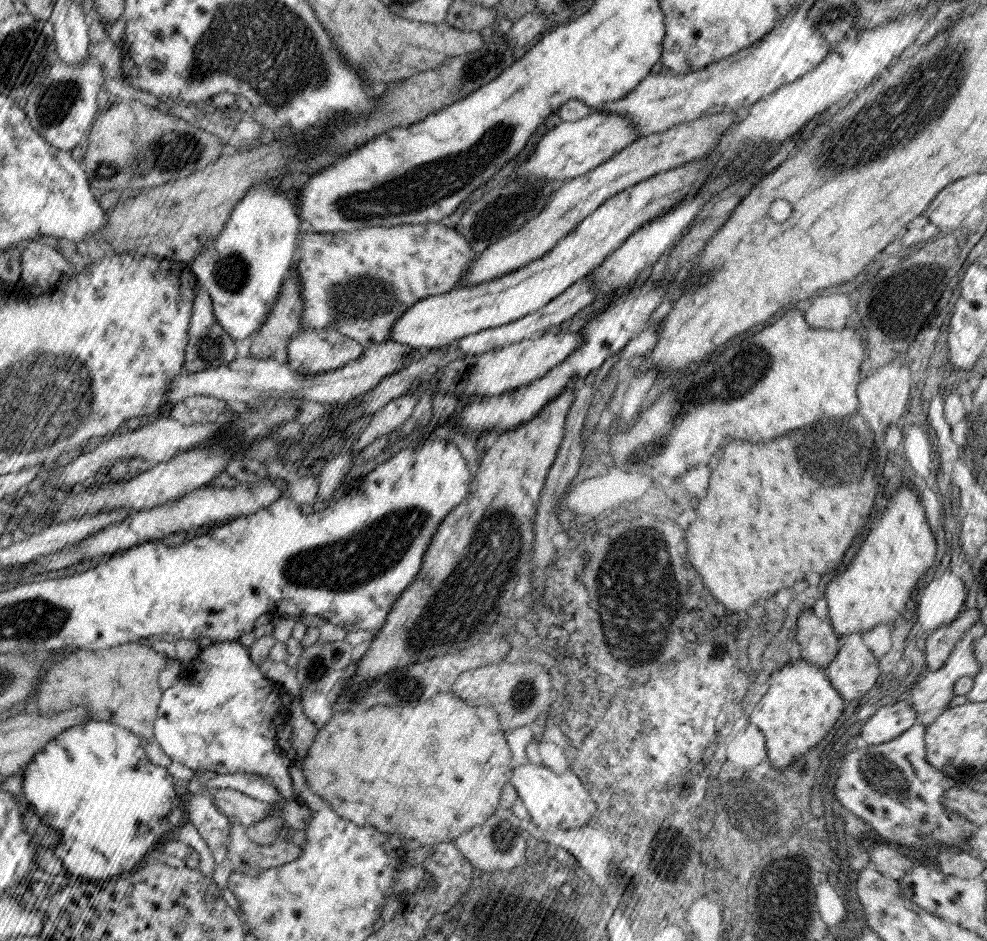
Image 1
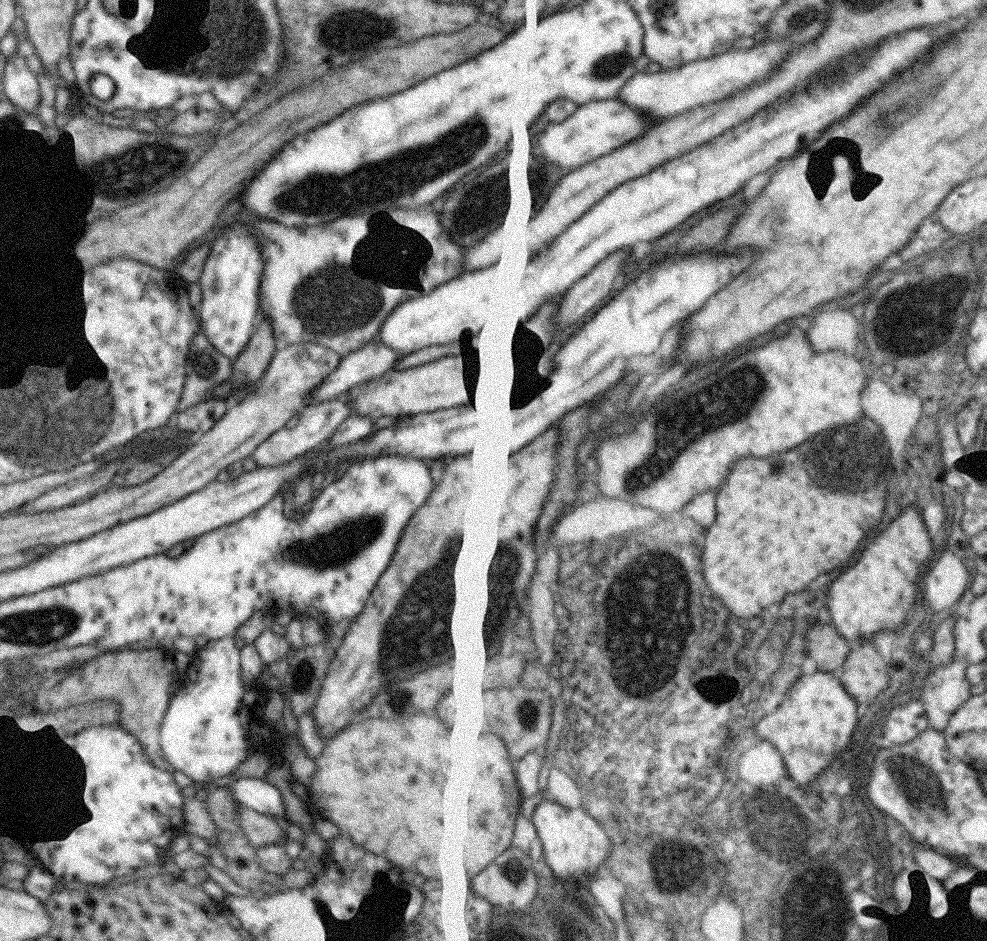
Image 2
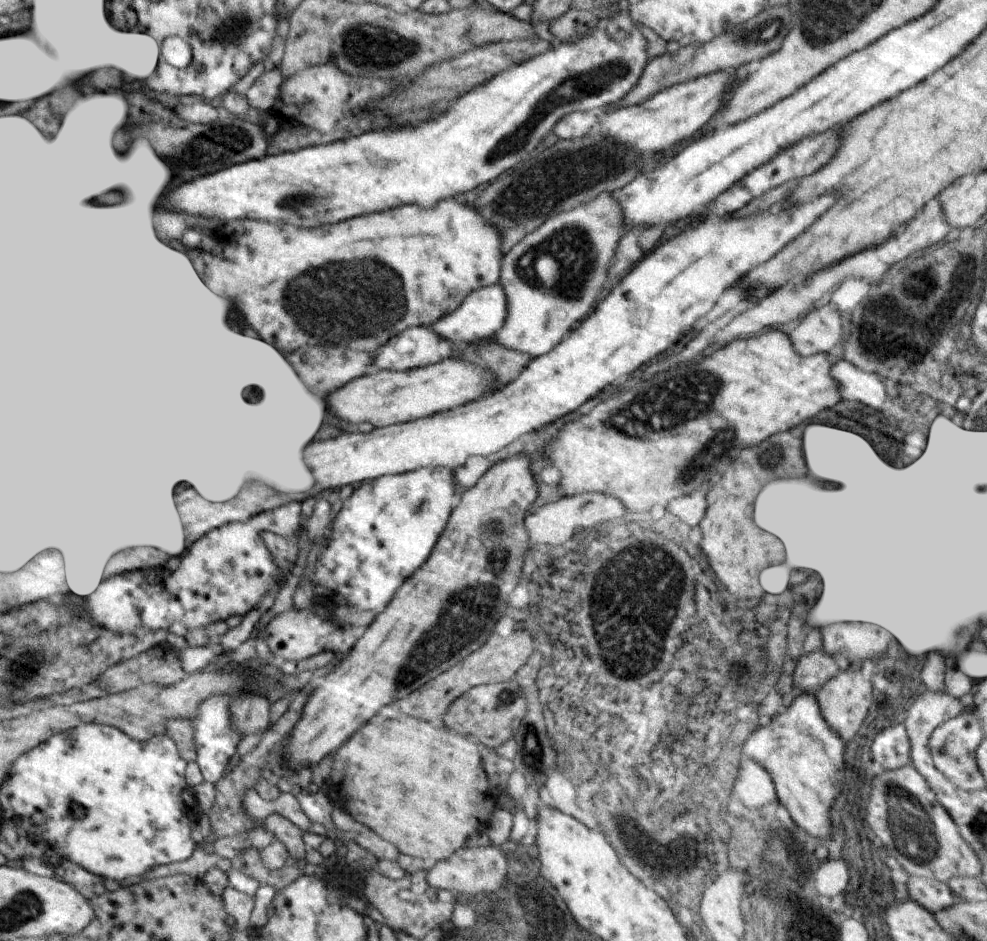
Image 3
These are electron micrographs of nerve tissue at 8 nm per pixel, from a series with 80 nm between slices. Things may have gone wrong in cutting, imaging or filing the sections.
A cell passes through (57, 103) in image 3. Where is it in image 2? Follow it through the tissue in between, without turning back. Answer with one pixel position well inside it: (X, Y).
(21, 89)

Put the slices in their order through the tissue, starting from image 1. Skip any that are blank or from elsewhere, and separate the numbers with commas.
1, 2, 3

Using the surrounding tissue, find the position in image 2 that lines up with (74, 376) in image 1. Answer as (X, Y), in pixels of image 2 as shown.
(87, 389)

